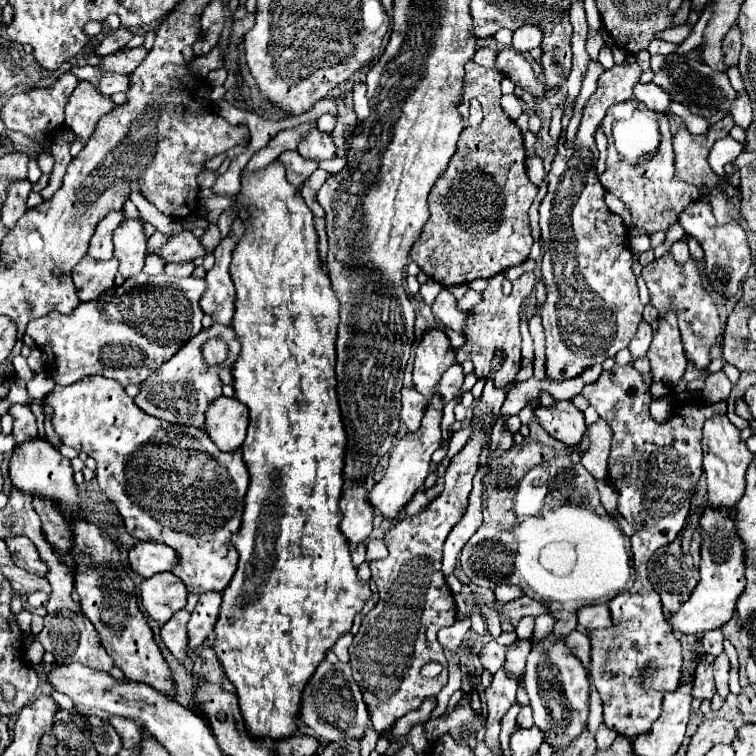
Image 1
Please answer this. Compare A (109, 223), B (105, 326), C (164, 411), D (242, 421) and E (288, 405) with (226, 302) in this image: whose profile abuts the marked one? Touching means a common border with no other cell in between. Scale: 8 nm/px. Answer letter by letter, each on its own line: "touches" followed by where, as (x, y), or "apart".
A: apart
B: touches (202, 295)
C: touches (221, 324)
D: apart
E: touches (229, 267)

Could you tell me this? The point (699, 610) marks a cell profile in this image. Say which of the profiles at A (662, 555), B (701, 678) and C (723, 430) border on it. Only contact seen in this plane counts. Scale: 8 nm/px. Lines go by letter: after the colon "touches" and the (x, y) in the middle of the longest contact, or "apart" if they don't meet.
A: touches (688, 598)
B: apart
C: touches (720, 508)

